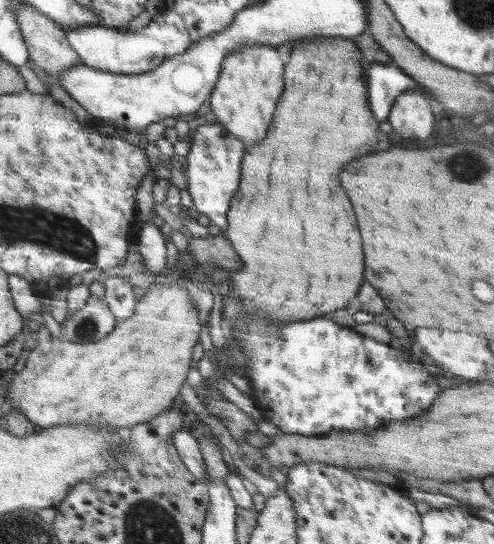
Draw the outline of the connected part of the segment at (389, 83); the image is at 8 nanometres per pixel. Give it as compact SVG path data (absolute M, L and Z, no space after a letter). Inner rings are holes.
M393 62L373 63L369 72L369 102L373 102L373 114L379 122L388 120L389 113L400 94L424 92L423 86L405 71L401 71Z

